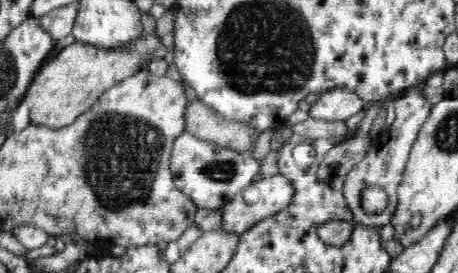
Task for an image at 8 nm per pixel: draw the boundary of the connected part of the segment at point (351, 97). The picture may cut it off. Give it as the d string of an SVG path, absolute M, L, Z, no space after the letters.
M336 87L322 93L308 110L310 117L327 123L340 120L345 122L354 114L367 107L366 103L346 87Z

